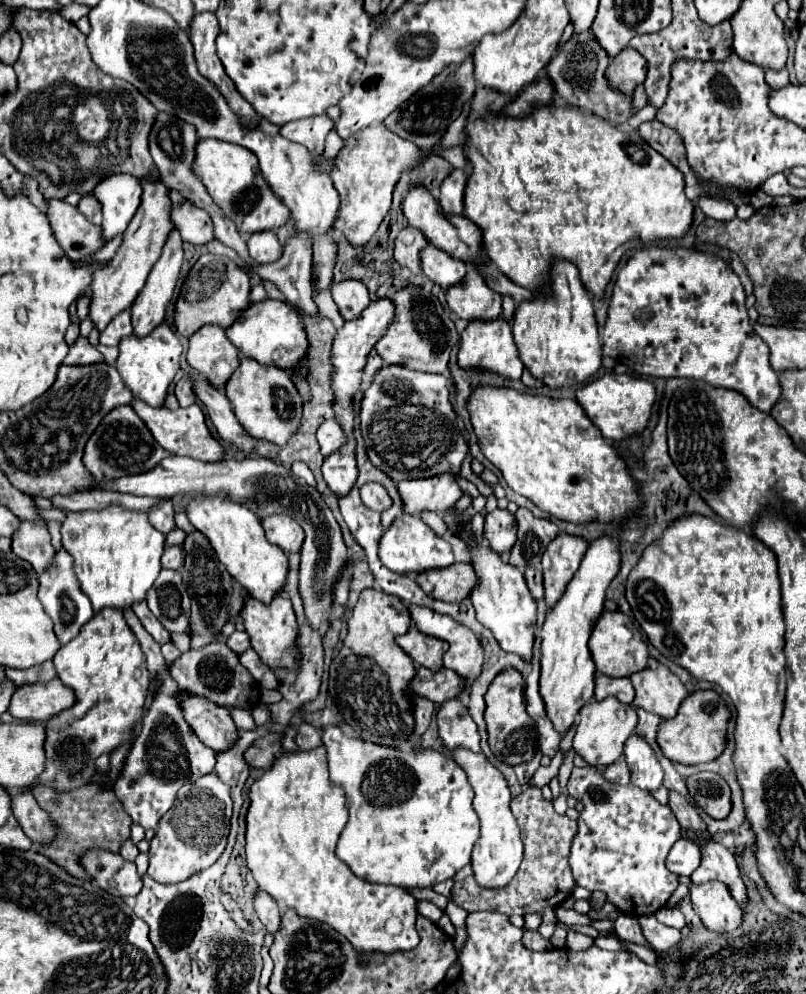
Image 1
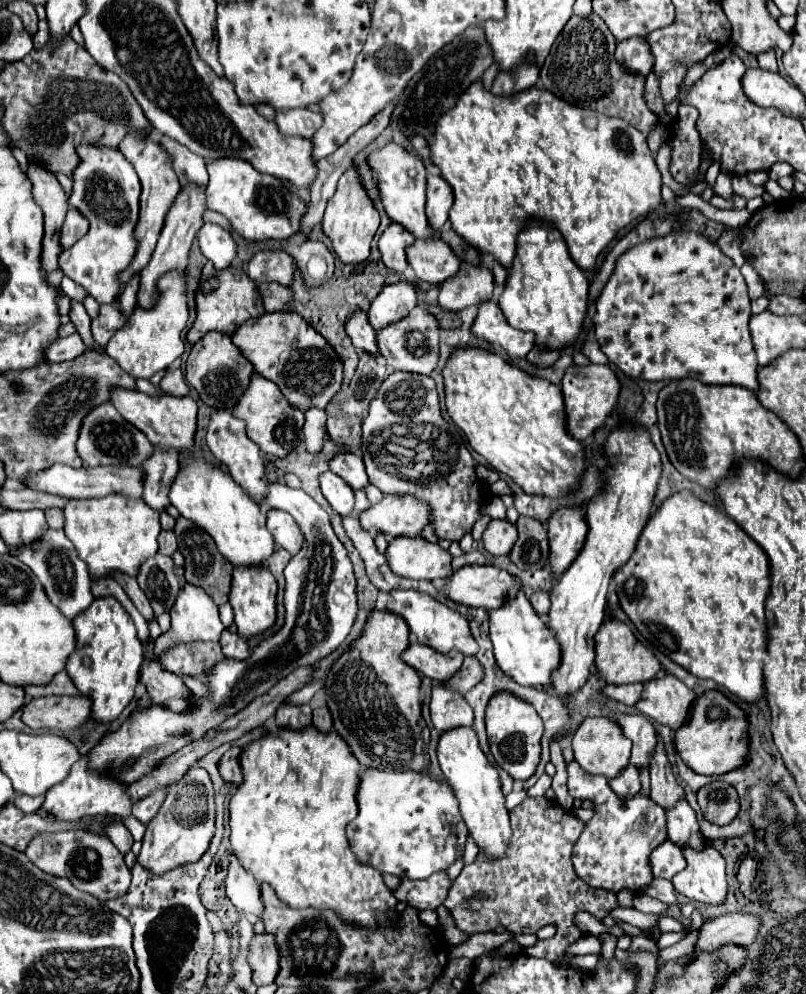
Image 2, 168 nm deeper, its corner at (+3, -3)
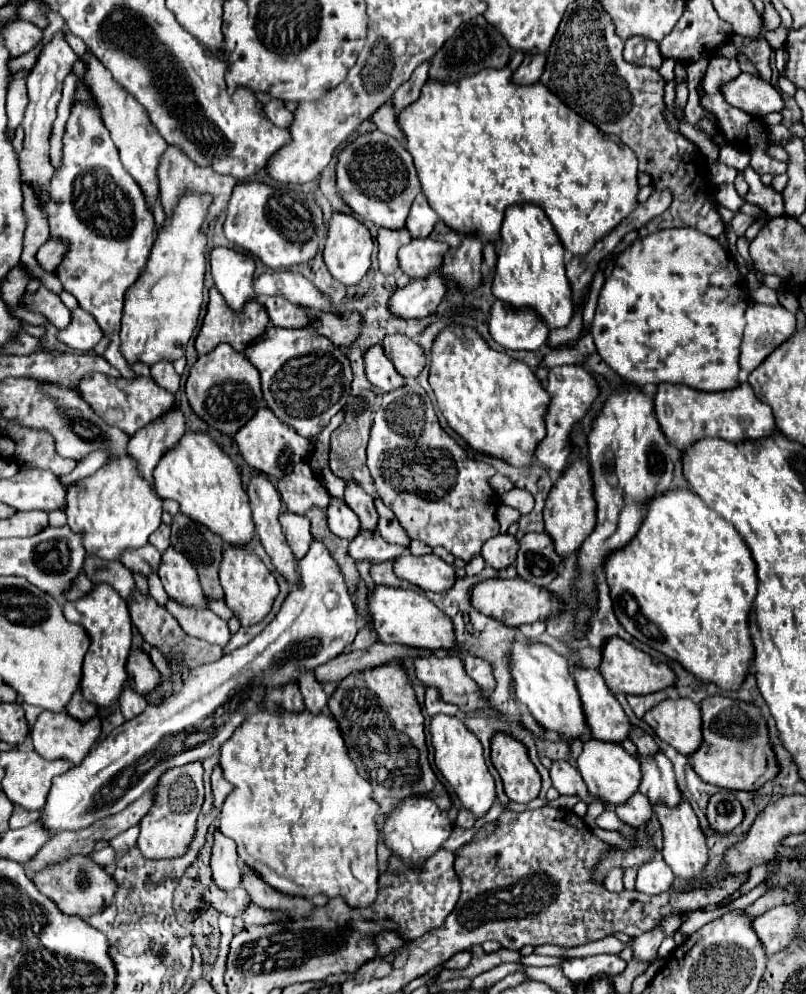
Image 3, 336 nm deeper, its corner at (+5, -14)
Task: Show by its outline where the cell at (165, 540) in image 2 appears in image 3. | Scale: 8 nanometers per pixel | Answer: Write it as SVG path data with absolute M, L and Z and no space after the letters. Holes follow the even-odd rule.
M162 523L162 525L152 533L150 543L152 543L160 553L162 553L162 551L166 551L166 549L170 547L170 527Z

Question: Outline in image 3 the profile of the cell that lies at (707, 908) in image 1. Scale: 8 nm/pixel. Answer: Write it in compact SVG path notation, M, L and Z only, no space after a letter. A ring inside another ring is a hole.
M682 799L678 809L666 809L664 805L658 805L654 809L654 813L658 815L658 819L662 823L662 831L664 831L664 847L662 847L664 861L670 865L674 875L678 875L682 881L688 881L688 883L700 881L702 871L708 863L708 849L706 849L706 837L700 831L698 819L696 819L690 803L686 799Z

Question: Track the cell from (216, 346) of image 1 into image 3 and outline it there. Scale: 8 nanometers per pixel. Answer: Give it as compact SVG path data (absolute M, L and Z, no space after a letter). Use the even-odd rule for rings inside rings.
M220 343L214 351L198 357L186 381L186 395L192 411L226 435L234 435L264 405L256 367L252 367L244 353L238 353L228 343Z

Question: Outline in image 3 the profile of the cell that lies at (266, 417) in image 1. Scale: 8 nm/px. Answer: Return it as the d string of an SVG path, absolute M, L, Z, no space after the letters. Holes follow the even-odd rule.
M262 407L260 411L256 411L256 415L234 435L234 441L238 443L238 449L244 461L250 467L270 477L282 477L290 473L296 463L304 461L306 449L308 449L308 439L298 435L294 427L288 427L286 423L282 423L268 407Z

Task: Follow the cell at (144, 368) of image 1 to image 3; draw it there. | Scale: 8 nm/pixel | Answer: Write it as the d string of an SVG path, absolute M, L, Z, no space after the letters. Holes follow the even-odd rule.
M184 195L174 207L172 219L166 219L158 233L146 269L126 291L124 317L120 329L120 353L130 365L138 361L152 367L160 361L172 361L184 355L184 345L198 323L204 273L206 273L206 235L200 231L210 207L208 195Z

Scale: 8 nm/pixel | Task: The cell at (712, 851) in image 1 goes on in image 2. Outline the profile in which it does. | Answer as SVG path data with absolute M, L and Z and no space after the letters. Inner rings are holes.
M686 798L678 800L672 808L666 808L666 826L668 826L668 840L674 844L690 844L690 848L702 848L704 836L698 828L696 814L686 802Z

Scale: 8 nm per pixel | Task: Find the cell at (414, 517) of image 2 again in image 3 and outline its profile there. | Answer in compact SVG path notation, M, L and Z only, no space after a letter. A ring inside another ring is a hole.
M360 529L360 535L356 535L356 539L350 541L350 557L354 557L356 561L360 559L370 559L374 563L388 561L388 559L392 561L402 553L404 553L404 547L396 543L388 543L376 531Z

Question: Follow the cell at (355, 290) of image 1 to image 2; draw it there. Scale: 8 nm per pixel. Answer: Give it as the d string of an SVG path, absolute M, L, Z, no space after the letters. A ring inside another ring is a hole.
M356 312L354 316L350 316L350 320L346 322L346 332L352 338L354 346L358 350L370 352L374 358L380 358L380 350L378 350L378 338L376 338L376 330L372 328L372 324L368 322L368 316L362 312Z

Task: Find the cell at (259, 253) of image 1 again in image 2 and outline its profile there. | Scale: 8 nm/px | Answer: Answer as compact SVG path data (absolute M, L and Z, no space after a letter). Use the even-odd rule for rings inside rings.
M258 252L248 264L248 276L260 282L278 282L290 286L294 280L294 260L286 252Z

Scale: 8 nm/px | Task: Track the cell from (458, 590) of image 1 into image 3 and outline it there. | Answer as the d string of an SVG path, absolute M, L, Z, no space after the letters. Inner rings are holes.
M520 577L484 579L472 589L470 599L472 599L472 607L476 607L476 611L480 611L492 619L498 619L500 623L504 623L508 627L518 627L522 623L534 623L538 619L554 617L560 609L560 601L550 591L546 591L544 587L538 587L534 583L528 583Z

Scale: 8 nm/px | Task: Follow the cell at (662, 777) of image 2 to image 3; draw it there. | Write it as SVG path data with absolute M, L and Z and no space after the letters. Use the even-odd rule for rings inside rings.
M638 727L632 729L630 739L632 739L634 745L638 747L638 753L640 753L640 755L654 755L656 751L660 751L658 745L656 745L656 741L654 741L654 737L652 737L650 733L638 729Z

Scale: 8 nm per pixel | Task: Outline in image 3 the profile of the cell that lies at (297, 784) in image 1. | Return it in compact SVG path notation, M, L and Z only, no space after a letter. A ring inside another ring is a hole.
M260 709L256 715L250 715L234 731L234 735L222 745L220 767L224 771L224 777L234 785L234 791L228 795L228 799L224 801L222 811L220 811L220 831L226 837L236 841L240 861L246 867L252 867L252 871L256 871L256 875L260 875L260 879L264 879L266 885L270 885L272 889L276 889L284 895L296 895L296 897L304 897L304 899L312 899L314 895L326 895L328 899L342 897L348 903L348 907L352 907L352 909L364 909L376 901L376 895L378 895L378 869L376 869L378 805L372 801L372 785L356 773L356 765L348 757L348 749L340 735L338 723L330 715L310 715L308 711L304 711L300 715L284 713L282 717L276 717L276 715L268 713L266 709Z

